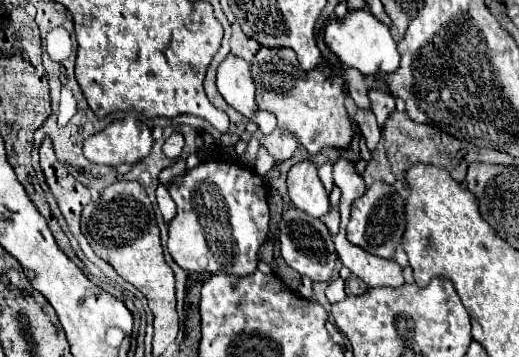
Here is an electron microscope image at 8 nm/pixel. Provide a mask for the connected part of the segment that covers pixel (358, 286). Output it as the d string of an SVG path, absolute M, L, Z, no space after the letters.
M350 275L346 281L346 293L348 295L362 295L362 293L366 293L366 285L364 285L364 281L360 281L356 275Z

